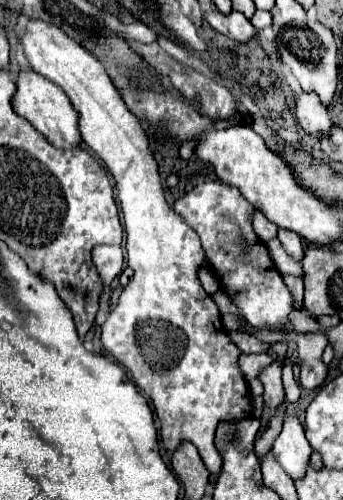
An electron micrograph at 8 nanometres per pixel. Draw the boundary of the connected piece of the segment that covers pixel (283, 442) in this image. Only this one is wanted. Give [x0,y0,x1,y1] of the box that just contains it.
[273,416,311,480]

